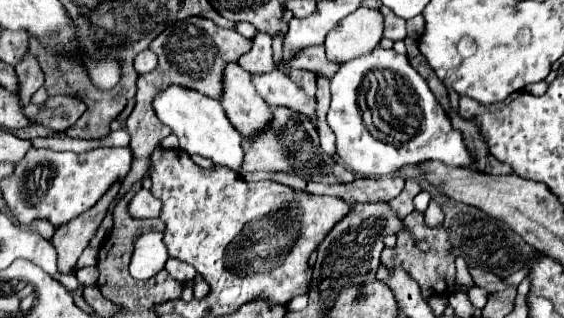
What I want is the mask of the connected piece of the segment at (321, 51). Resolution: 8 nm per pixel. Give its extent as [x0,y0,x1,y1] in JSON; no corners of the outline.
[289,46,341,80]

